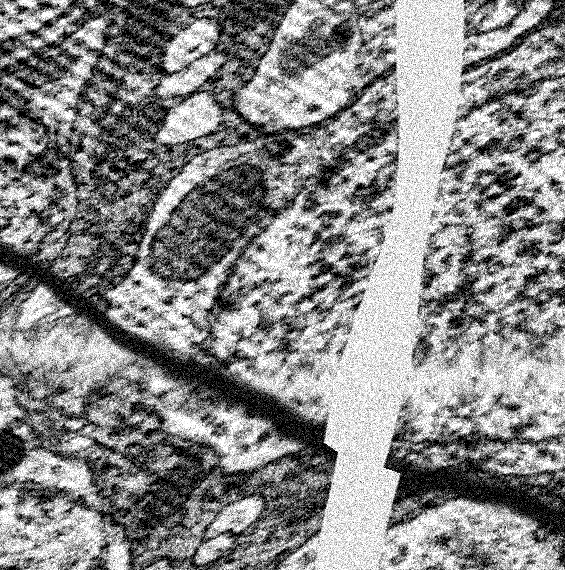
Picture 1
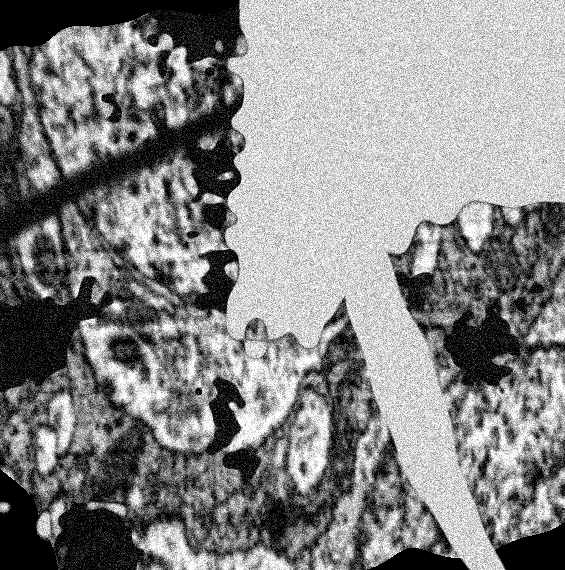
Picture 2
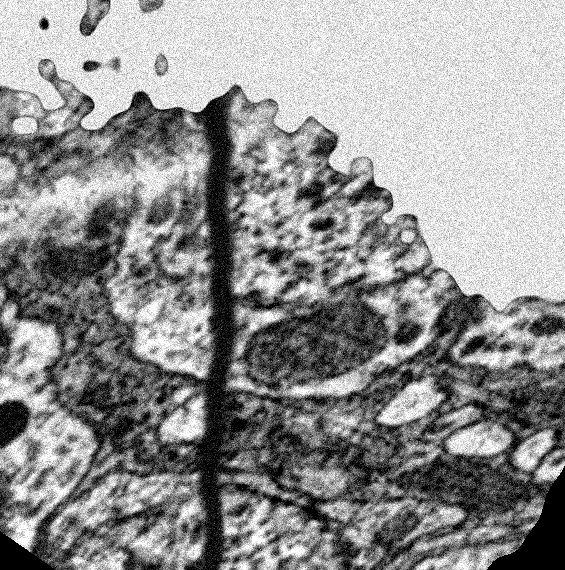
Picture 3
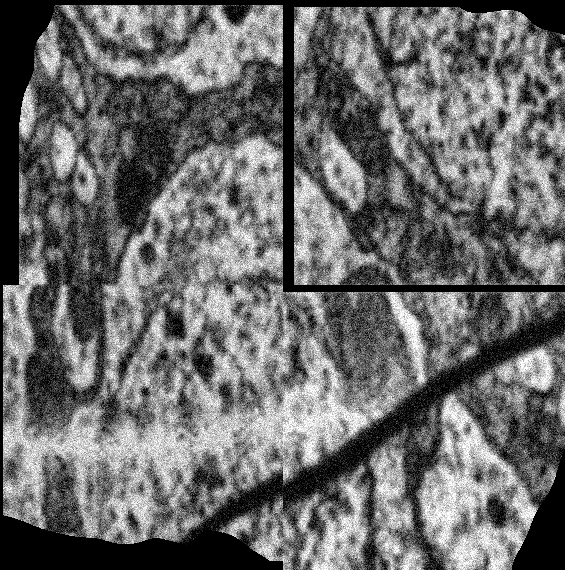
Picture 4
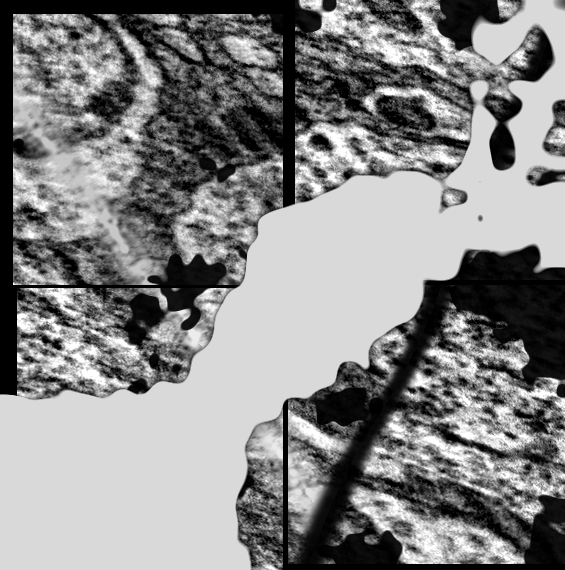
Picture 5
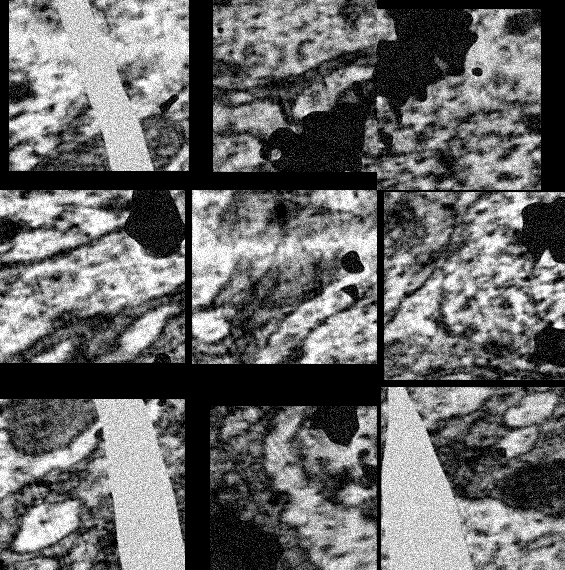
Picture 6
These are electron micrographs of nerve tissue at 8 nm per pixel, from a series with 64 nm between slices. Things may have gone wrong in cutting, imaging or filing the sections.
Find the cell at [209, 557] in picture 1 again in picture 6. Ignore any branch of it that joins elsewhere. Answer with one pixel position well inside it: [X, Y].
[537, 406]

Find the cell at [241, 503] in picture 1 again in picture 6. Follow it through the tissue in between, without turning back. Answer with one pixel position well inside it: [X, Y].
[521, 440]

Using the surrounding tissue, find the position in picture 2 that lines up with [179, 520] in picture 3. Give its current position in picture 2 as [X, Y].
[385, 513]

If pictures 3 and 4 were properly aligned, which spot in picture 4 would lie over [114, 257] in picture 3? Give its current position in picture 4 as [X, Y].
[164, 168]

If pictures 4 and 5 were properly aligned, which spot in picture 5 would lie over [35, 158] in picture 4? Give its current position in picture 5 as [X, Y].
[254, 25]

